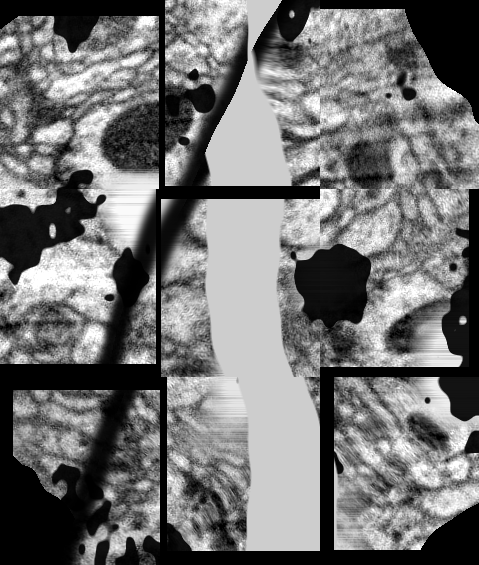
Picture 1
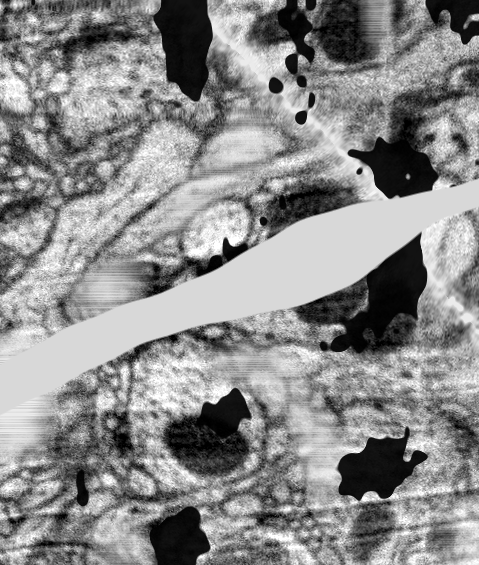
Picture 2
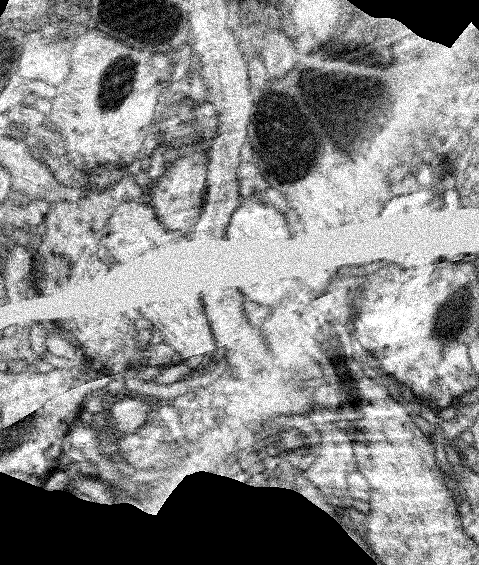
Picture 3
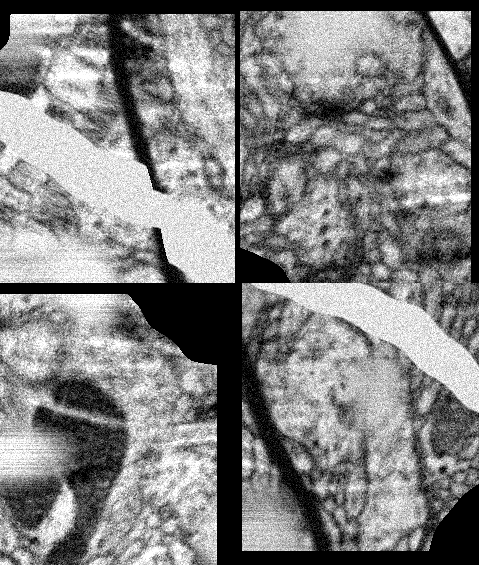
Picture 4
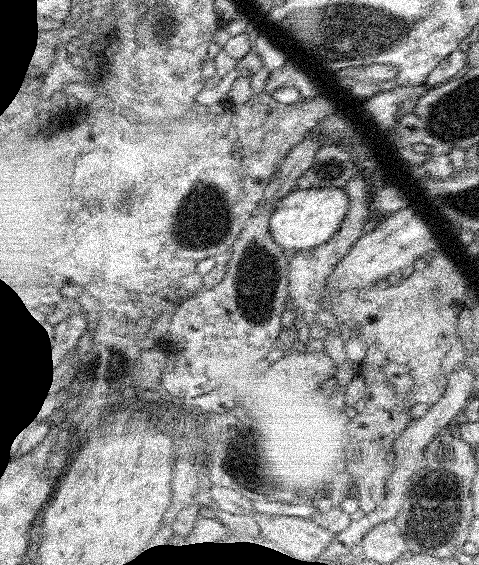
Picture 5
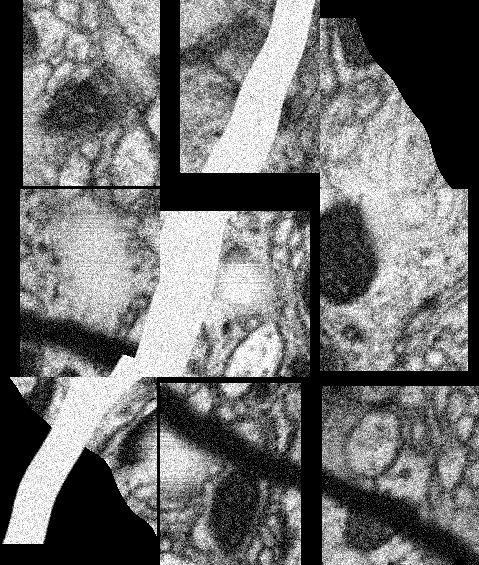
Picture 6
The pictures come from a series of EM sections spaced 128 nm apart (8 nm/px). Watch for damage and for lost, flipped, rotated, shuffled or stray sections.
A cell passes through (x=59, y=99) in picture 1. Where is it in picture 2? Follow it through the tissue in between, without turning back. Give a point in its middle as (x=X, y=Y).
(x=210, y=529)

